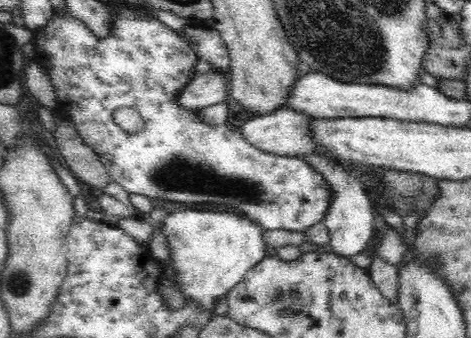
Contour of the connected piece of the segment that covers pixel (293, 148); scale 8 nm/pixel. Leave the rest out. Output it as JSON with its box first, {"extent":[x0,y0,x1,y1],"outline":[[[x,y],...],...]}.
{"extent":[240,107,318,157],"outline":[[[288,107],[276,109],[268,115],[254,116],[240,128],[246,140],[262,151],[282,156],[299,157],[309,153],[318,153],[318,144],[314,142],[311,129],[311,119],[308,114]]]}

